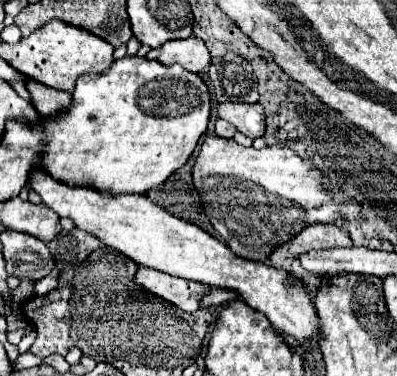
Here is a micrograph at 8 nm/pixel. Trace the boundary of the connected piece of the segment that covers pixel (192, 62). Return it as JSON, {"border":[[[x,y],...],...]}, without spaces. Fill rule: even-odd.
{"border":[[[187,38],[187,40],[171,40],[163,46],[151,50],[147,54],[149,60],[157,60],[165,66],[179,64],[189,72],[201,72],[211,64],[211,54],[201,38]]]}

